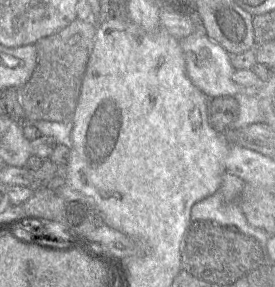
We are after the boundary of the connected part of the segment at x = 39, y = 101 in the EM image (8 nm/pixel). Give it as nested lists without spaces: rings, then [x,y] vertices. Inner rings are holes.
[[[74,20],[34,45],[37,64],[31,78],[20,87],[20,103],[27,120],[63,122],[72,119],[81,92],[89,57],[95,44],[97,25],[93,20]]]

